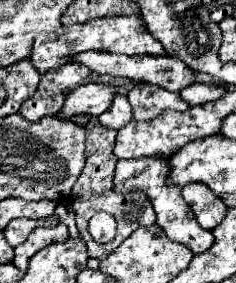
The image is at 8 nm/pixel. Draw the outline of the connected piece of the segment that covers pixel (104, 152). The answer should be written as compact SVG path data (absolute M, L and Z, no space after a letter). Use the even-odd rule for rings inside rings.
M93 118L89 122L89 130L87 130L87 140L85 140L85 156L87 156L87 164L81 172L81 176L77 178L77 184L73 186L73 192L71 192L71 208L75 210L75 216L77 216L77 228L81 232L81 238L83 242L87 244L87 250L89 250L89 256L91 258L97 258L97 260L103 260L107 258L123 240L125 236L129 236L133 230L137 230L139 226L149 226L149 224L155 224L155 212L153 212L153 204L149 204L149 198L143 194L143 192L127 192L127 194L121 194L121 192L113 192L113 172L115 172L115 154L113 154L113 146L115 146L115 136L117 136L117 130L109 130L105 126L101 126L97 122L97 118ZM95 212L109 212L115 216L117 220L117 236L115 240L111 240L109 244L105 246L99 246L87 232L87 224L91 220L91 216Z

